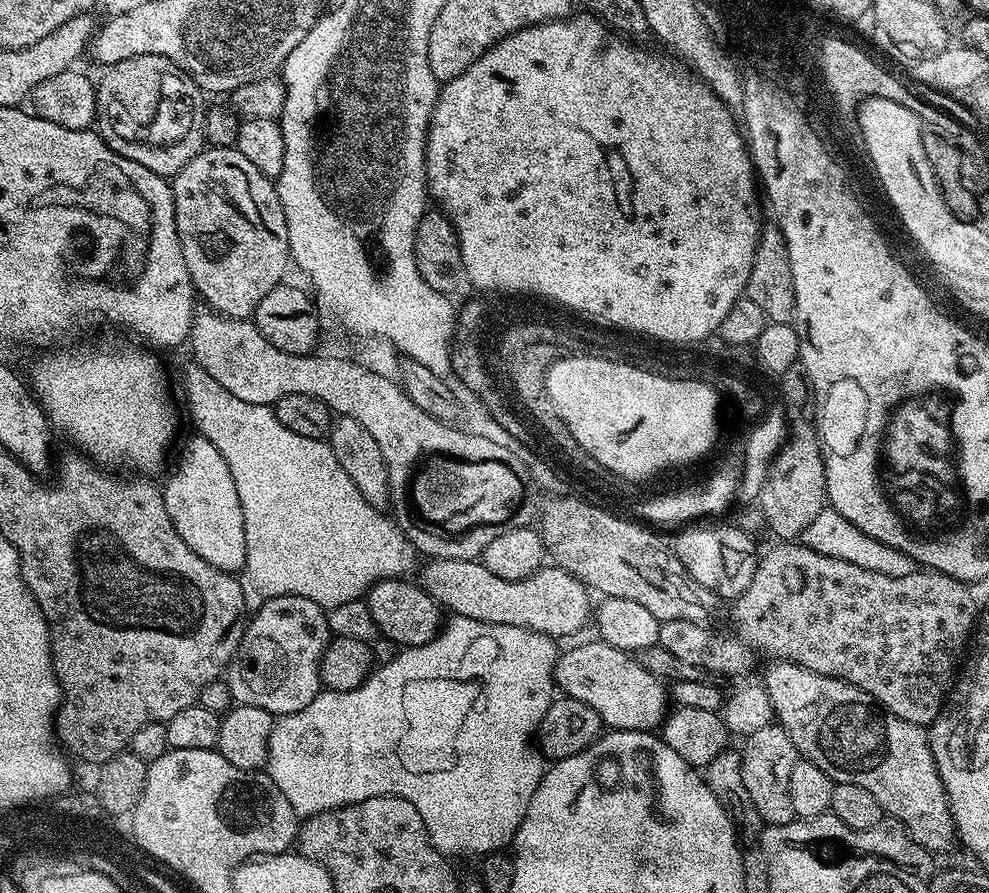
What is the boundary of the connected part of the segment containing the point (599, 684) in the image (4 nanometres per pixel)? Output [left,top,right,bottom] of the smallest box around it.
[554,642,670,732]

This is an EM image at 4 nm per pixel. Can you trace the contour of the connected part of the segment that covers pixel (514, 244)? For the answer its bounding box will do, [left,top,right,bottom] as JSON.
[429,14,762,338]

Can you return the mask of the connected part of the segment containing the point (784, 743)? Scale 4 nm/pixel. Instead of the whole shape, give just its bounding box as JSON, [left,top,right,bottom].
[740,722,798,825]

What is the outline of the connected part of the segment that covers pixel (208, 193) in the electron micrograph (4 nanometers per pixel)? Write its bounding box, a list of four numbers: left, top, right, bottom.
[171,146,290,320]

